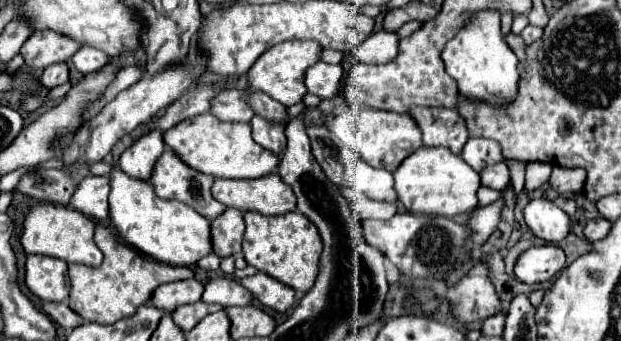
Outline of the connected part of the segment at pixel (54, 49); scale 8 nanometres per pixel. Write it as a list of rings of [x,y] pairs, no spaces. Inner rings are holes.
[[[39,30],[21,46],[21,56],[29,68],[45,70],[51,64],[69,62],[75,50],[79,50],[79,42],[63,34],[53,34],[53,30]]]

